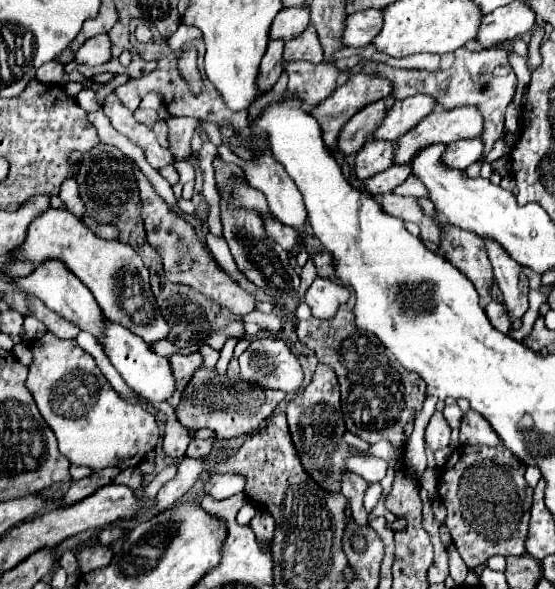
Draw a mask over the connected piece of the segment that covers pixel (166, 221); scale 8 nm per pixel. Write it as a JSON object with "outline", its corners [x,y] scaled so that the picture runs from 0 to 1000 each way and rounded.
{"outline":[[[250,289],[243,295],[247,295],[247,306],[250,306],[250,326],[254,326],[254,336],[258,336],[258,346],[261,346],[258,350],[258,374],[261,374],[265,407],[276,421],[283,421],[290,428],[294,462],[297,462],[301,475],[351,489],[355,496],[369,499],[384,513],[413,523],[423,537],[441,537],[445,530],[459,526],[459,506],[452,499],[445,499],[438,489],[431,489],[427,479],[402,455],[395,455],[387,438],[373,428],[373,421],[355,404],[351,390],[326,367],[319,367],[315,360],[305,357],[297,340],[279,329],[268,306]]]}

